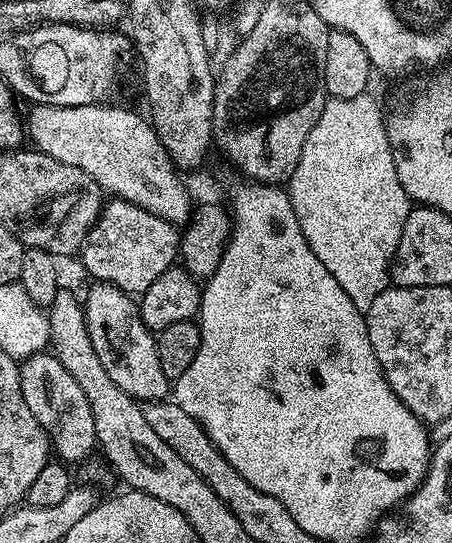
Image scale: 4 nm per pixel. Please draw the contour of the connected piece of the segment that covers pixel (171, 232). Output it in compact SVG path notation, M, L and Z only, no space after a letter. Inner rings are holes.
M110 198L103 203L98 221L88 230L80 257L91 281L111 284L121 292L141 294L164 270L175 267L179 239L179 229L164 218L127 200Z

